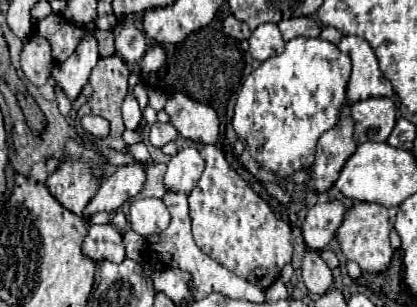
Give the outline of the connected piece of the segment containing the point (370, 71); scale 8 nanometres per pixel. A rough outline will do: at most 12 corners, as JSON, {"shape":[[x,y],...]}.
{"shape":[[343,36],[337,48],[353,62],[347,100],[393,96],[371,46]]}

